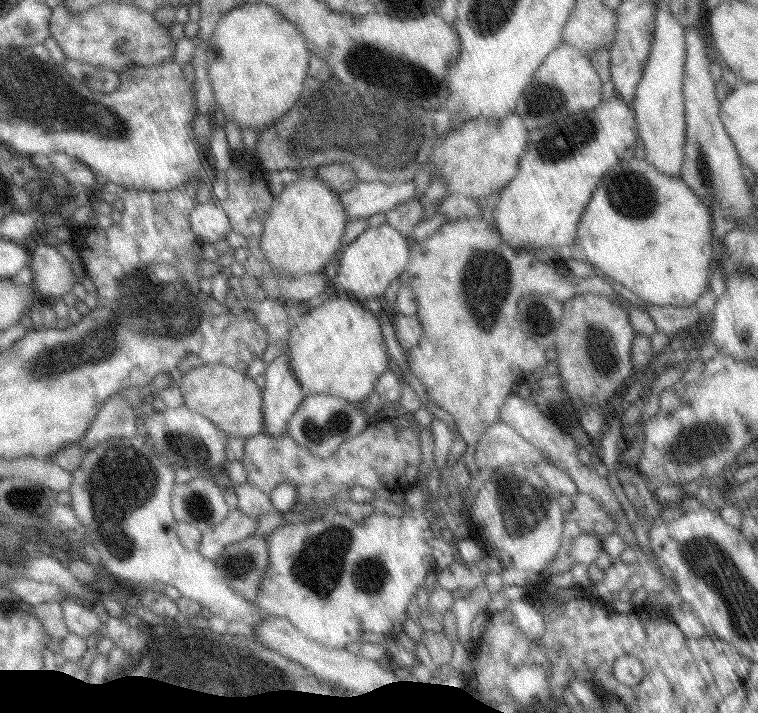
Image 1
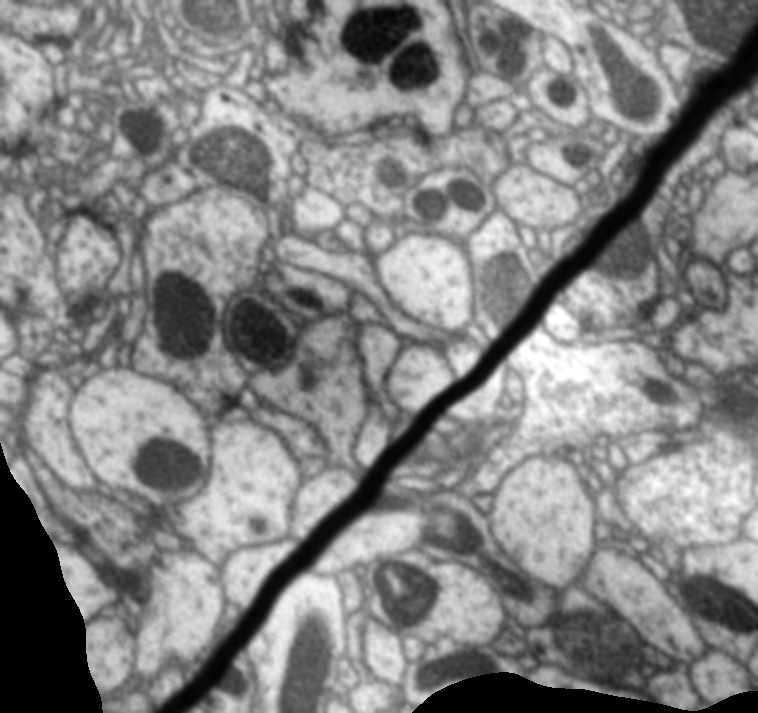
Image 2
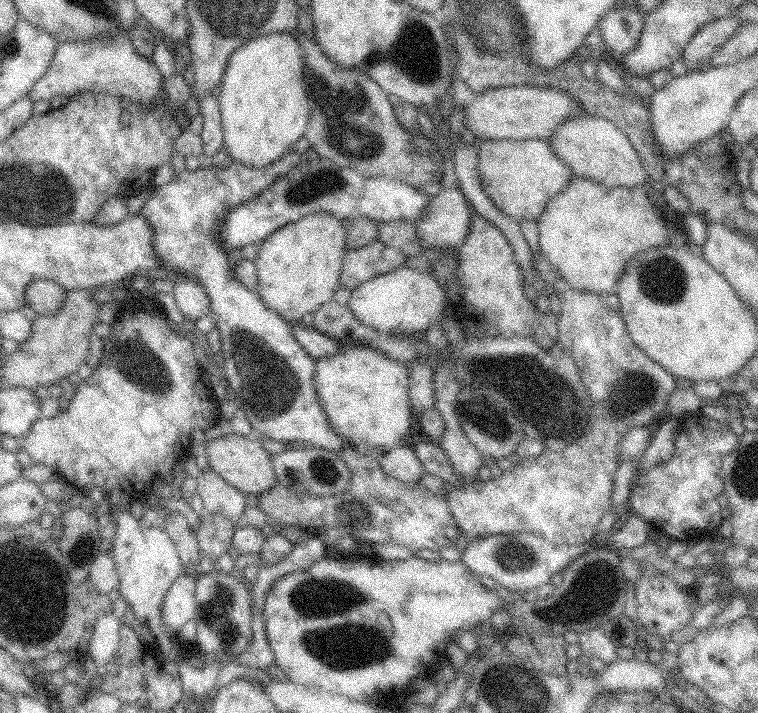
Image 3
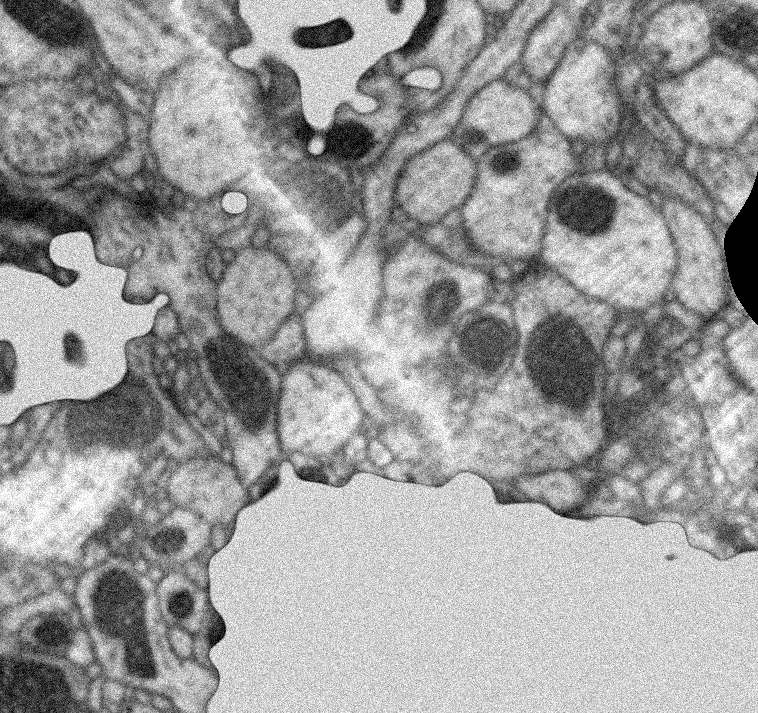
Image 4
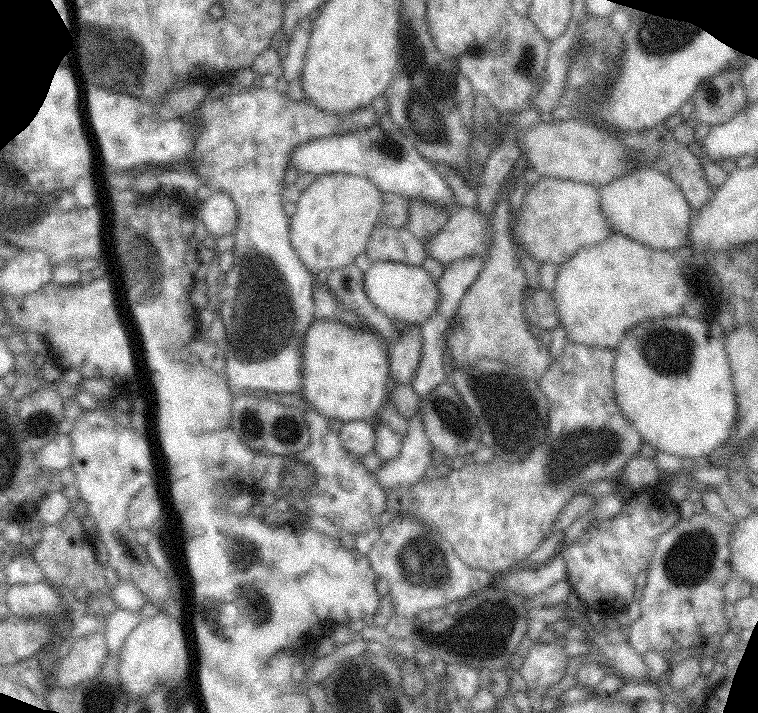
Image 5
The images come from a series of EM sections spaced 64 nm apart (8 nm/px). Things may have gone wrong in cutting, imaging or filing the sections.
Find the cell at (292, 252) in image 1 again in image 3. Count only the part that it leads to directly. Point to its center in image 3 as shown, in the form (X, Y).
(298, 263)

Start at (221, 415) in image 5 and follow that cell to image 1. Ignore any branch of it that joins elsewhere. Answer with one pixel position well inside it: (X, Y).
(230, 401)

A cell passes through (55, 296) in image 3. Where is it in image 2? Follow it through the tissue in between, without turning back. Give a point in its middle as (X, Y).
(710, 287)

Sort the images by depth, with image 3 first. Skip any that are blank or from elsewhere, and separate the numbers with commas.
3, 5, 2, 4, 1

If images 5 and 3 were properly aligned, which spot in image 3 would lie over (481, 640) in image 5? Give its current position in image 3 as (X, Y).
(597, 601)

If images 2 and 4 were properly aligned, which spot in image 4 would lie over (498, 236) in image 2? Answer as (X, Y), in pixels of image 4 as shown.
(252, 450)

